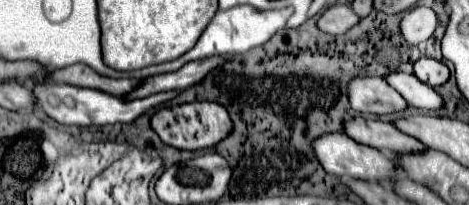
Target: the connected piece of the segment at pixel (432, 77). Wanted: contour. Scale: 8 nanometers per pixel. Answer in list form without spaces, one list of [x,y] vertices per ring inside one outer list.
[[[420,56],[414,62],[414,74],[428,86],[440,86],[448,80],[448,66],[434,58]]]

